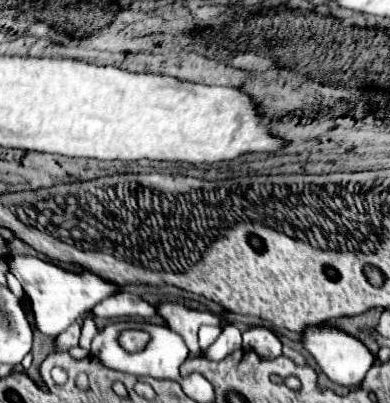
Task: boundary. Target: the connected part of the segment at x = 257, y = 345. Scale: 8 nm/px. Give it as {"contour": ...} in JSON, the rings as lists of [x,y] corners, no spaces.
{"contour":[[[262,326],[250,328],[242,334],[242,338],[244,338],[244,348],[254,350],[262,360],[274,360],[282,355],[282,343],[268,328]]]}

